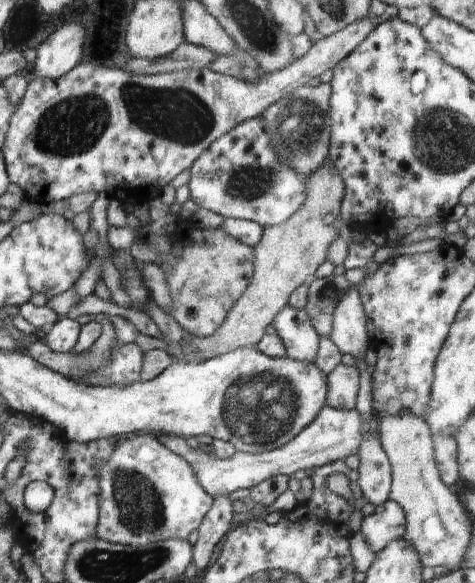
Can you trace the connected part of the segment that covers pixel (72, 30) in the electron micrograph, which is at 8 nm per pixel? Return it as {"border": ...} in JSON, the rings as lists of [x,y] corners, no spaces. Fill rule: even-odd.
{"border":[[[64,24],[50,34],[37,50],[36,62],[31,66],[30,77],[40,79],[61,78],[82,61],[82,44],[86,30],[76,24]]]}

